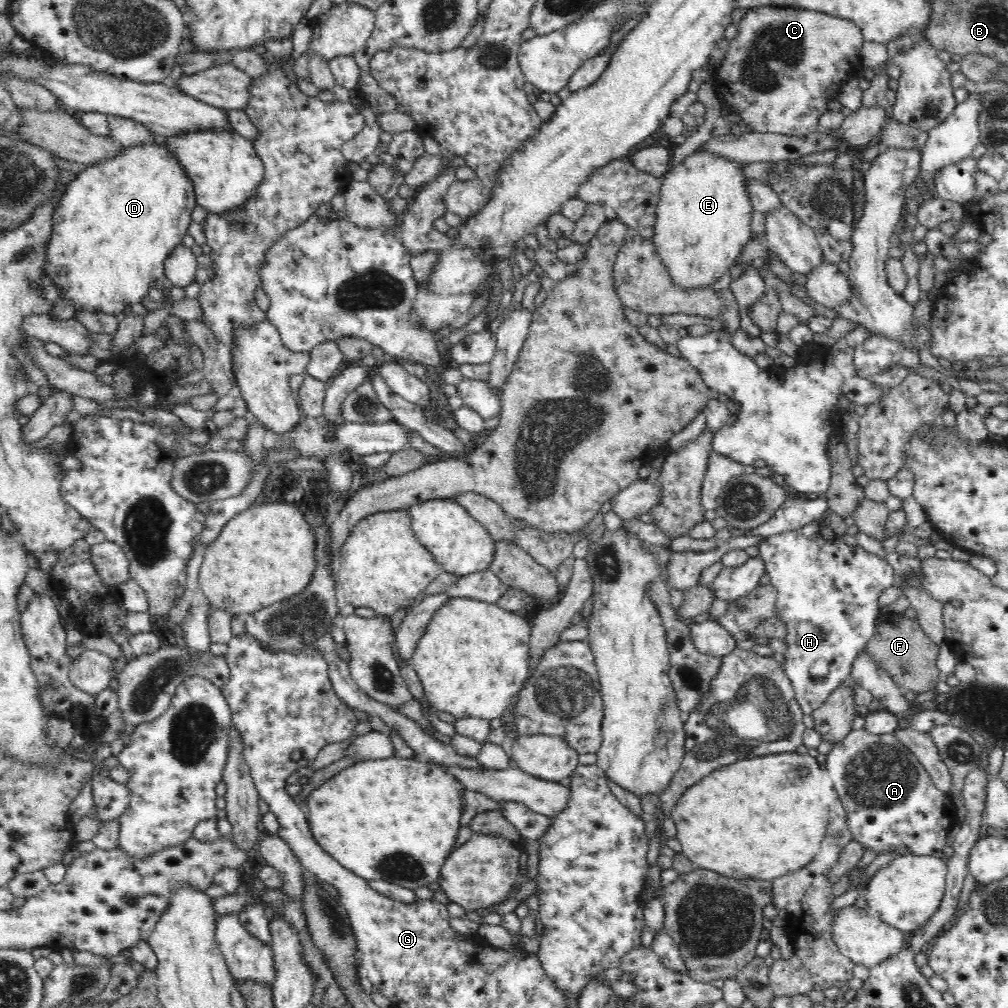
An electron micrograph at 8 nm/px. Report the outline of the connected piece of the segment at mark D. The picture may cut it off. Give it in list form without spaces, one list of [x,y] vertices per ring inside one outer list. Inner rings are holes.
[[[161,141],[148,143],[147,145],[138,145],[137,147],[126,147],[114,158],[106,159],[101,163],[90,165],[86,170],[81,172],[73,181],[66,185],[66,190],[60,196],[54,212],[52,212],[52,234],[46,246],[46,262],[44,262],[44,271],[50,283],[60,291],[60,298],[70,300],[76,310],[87,310],[101,314],[111,314],[116,316],[126,310],[126,305],[142,303],[148,296],[150,288],[160,285],[165,278],[164,263],[168,255],[178,244],[183,242],[184,236],[188,232],[191,223],[190,214],[196,206],[196,197],[194,194],[194,185],[186,171],[176,163],[174,155],[160,145]]]

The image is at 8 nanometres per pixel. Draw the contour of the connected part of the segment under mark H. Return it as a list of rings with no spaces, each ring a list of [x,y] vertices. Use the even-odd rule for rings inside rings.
[[[824,514],[802,528],[766,537],[758,549],[765,574],[770,577],[771,585],[778,593],[776,618],[786,623],[785,641],[788,649],[783,669],[794,685],[796,700],[804,714],[812,715],[828,698],[828,694],[842,680],[851,676],[853,662],[874,636],[878,616],[881,616],[878,596],[882,590],[894,584],[894,571],[887,559],[867,553],[858,545],[844,543],[841,536],[834,533],[829,518]]]

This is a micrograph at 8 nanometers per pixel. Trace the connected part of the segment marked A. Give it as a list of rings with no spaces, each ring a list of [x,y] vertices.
[[[864,728],[851,731],[827,754],[826,769],[833,781],[832,788],[848,814],[852,839],[862,843],[866,850],[874,849],[879,853],[901,850],[898,855],[916,854],[937,858],[947,854],[947,838],[960,815],[948,793],[936,787],[922,763],[892,733],[872,734]]]

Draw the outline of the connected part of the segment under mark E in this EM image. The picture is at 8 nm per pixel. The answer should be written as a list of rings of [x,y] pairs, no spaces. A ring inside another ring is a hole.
[[[702,145],[678,165],[672,166],[662,178],[657,217],[653,226],[655,233],[651,239],[656,245],[658,256],[665,262],[678,286],[710,286],[724,272],[731,269],[734,258],[739,255],[742,246],[751,239],[750,221],[755,210],[747,191],[749,179],[744,176],[743,165],[744,162],[728,160],[710,152],[707,146]]]

